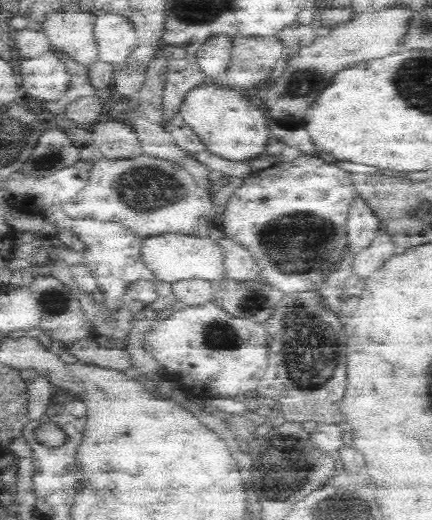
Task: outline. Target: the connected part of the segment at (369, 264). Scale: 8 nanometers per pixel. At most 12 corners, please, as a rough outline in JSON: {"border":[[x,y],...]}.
{"border":[[378,236],[352,262],[353,274],[366,280],[394,256],[393,238]]}

